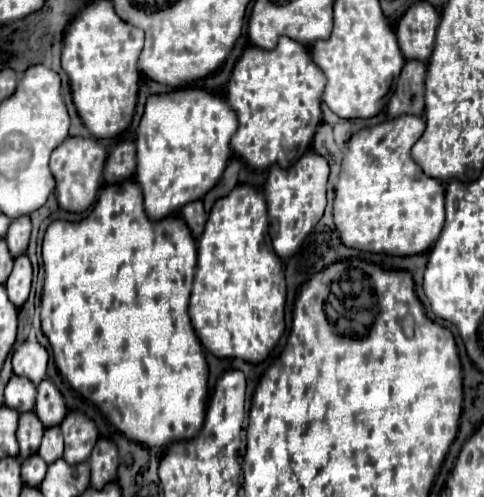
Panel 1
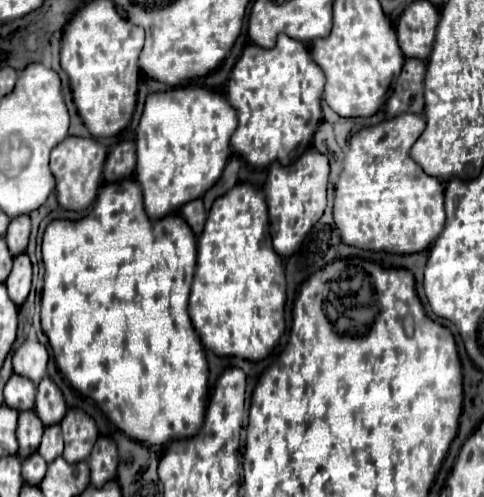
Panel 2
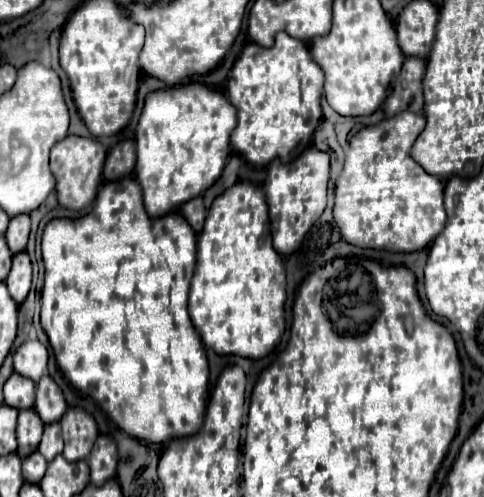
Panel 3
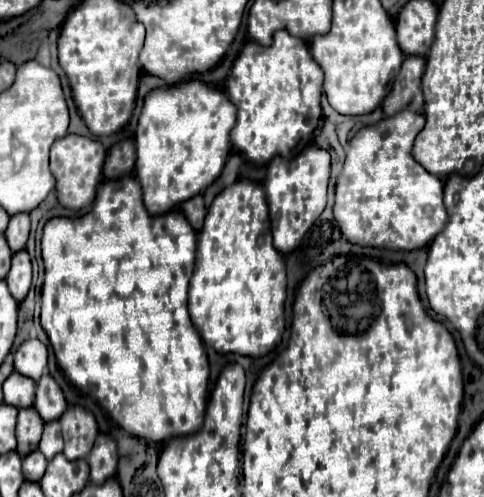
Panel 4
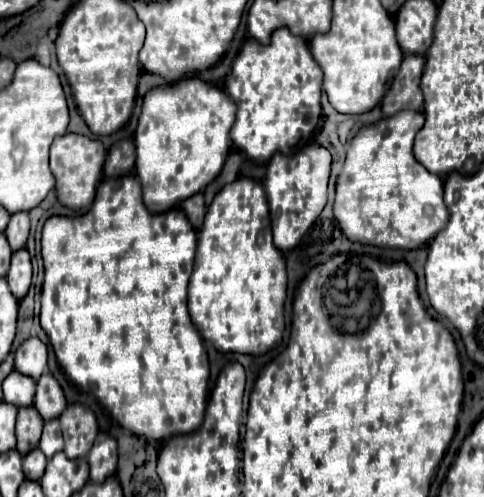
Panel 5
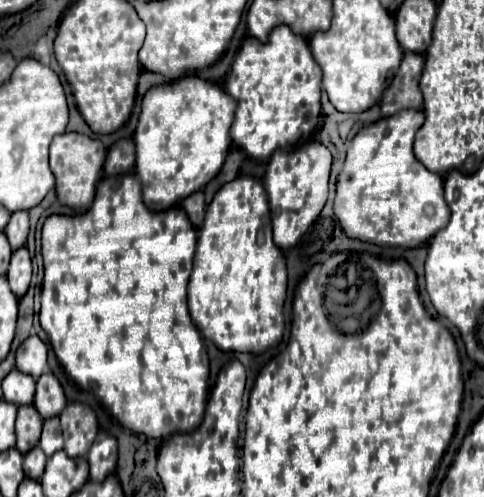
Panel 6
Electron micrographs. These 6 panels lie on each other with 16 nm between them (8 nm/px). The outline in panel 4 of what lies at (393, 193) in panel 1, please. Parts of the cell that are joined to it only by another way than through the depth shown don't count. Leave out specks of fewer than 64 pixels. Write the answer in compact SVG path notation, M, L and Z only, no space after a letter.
M398 112L374 126L362 128L346 152L342 174L336 182L334 220L342 236L358 246L418 250L428 246L442 232L448 214L444 212L444 184L438 176L428 176L412 160L412 144L426 120L416 112Z

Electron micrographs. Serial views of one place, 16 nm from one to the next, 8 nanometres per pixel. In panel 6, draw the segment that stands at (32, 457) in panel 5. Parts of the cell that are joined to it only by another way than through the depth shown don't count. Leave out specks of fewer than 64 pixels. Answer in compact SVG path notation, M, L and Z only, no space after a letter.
M32 448L32 452L28 452L24 456L24 474L30 480L40 480L46 468L46 456L44 452L40 452L40 448Z

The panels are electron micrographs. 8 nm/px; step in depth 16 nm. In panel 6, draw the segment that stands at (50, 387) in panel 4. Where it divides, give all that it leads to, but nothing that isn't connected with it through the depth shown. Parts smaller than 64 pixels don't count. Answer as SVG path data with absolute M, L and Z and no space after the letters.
M52 372L40 376L36 384L36 398L34 398L34 408L44 416L44 420L52 416L60 416L60 412L66 408L66 396Z

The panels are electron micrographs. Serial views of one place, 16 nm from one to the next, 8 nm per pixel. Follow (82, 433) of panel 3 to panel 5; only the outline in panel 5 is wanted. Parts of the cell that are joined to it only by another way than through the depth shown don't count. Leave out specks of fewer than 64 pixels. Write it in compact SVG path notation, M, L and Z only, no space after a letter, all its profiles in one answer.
M70 404L60 416L60 424L64 434L64 454L70 460L84 458L90 452L98 434L94 414L80 404Z

